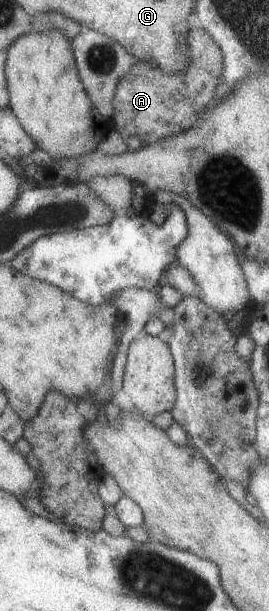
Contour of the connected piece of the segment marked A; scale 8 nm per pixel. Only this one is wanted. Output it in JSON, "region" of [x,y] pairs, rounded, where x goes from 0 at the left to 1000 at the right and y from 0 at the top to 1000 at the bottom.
{"region":[[[717,39],[699,49],[691,70],[703,80],[706,103],[684,119],[621,121],[532,100],[502,100],[487,111],[439,131],[413,167],[420,187],[413,205],[454,224],[491,219],[517,223],[532,237],[617,227],[647,219],[717,209],[736,198],[736,187],[799,165],[792,155],[807,128],[825,119],[825,85],[807,70],[740,43]]]}

